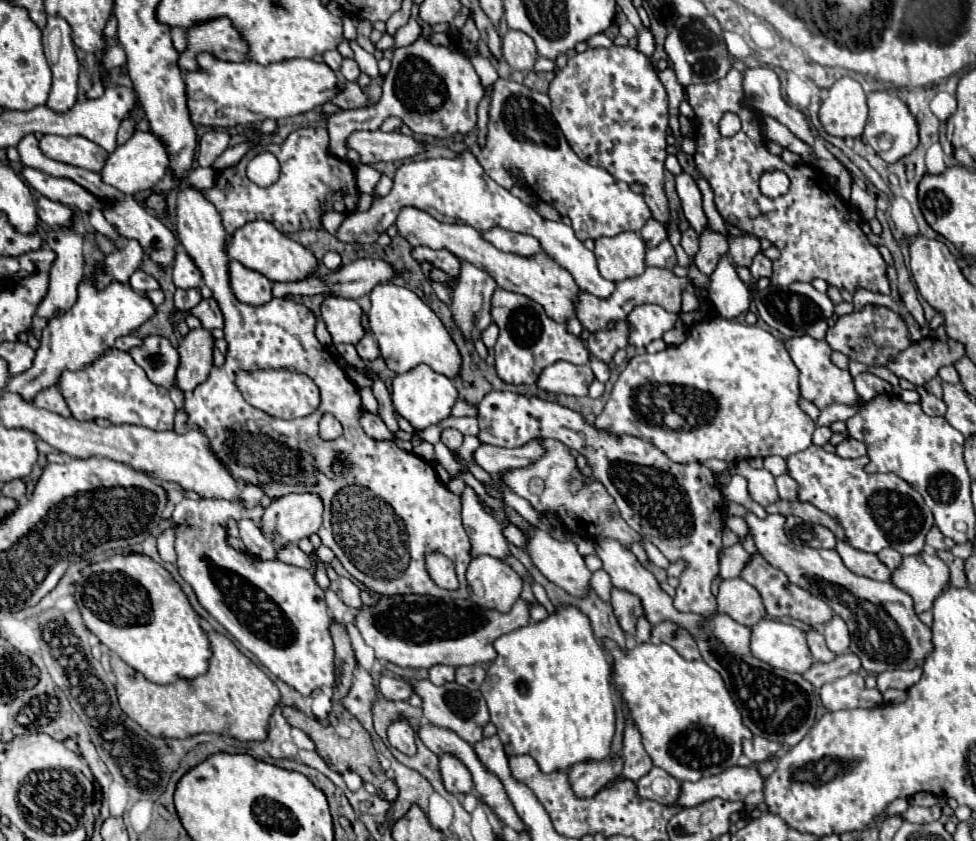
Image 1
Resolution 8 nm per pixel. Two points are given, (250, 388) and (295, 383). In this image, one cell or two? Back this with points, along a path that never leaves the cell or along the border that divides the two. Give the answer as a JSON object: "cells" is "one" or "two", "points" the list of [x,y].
{"cells":"one","points":[[272,388]]}

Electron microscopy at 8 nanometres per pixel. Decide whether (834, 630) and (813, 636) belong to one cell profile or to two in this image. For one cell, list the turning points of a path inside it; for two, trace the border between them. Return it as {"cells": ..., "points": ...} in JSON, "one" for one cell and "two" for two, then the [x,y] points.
{"cells":"two","points":[[822,630],[822,633],[825,636],[827,647],[837,657]]}

